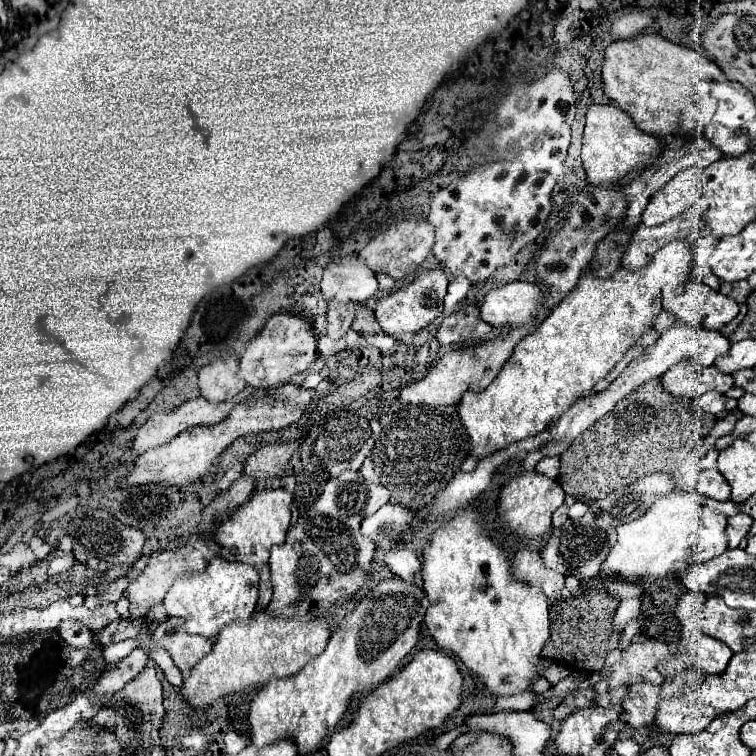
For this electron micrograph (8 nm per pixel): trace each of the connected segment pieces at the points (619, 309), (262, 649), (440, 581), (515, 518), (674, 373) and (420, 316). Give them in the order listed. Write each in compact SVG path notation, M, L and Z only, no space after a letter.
M671 241L653 255L645 269L633 273L619 269L609 279L599 279L591 271L583 273L577 287L545 321L517 343L495 381L481 393L467 391L463 395L459 417L469 435L471 457L485 459L511 443L545 431L567 413L653 327L653 319L661 313L661 287L671 281L685 283L691 267L691 245Z
M265 611L253 615L247 623L229 623L215 639L211 653L191 669L183 681L181 695L191 709L207 709L225 695L263 687L269 679L291 677L325 649L329 633L329 619L299 621L275 617Z
M461 511L451 521L439 527L423 551L423 579L429 597L425 623L435 643L455 653L473 675L483 683L483 689L493 697L517 695L531 691L531 683L543 675L541 649L549 641L549 611L547 597L537 587L515 583L511 579L511 561L507 553L493 543L491 533L483 527L483 517L477 511Z
M523 473L515 477L509 485L505 485L499 493L497 517L501 521L501 529L509 535L517 535L521 541L541 539L551 531L551 515L557 507L561 507L565 499L565 491L561 485L549 477L539 473Z
M677 363L661 377L663 387L671 395L695 399L705 391L719 391L725 393L733 387L731 375L719 375L715 367L695 367L691 363Z
M433 269L433 271L425 271L417 275L411 283L403 285L403 289L395 289L391 295L385 295L383 299L379 299L375 317L381 329L395 339L421 331L423 327L427 327L433 319L437 319L443 313L443 297L447 293L447 285L449 281L445 277L445 271Z

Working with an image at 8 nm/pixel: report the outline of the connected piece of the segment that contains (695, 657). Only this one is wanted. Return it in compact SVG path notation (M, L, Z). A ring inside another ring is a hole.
M703 635L697 641L697 645L689 651L689 665L693 665L693 669L689 671L701 671L705 675L721 675L727 669L731 655L733 651L725 643L719 643L717 639Z

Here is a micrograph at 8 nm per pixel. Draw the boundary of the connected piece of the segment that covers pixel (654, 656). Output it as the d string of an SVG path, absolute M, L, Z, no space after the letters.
M635 639L631 645L623 651L623 661L613 667L611 679L609 679L609 691L621 687L621 685L635 685L635 683L653 683L661 685L663 675L657 671L657 665L661 659L667 657L665 643L655 639Z

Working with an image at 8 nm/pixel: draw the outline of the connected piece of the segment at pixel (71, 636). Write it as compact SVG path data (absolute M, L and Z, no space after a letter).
M67 621L67 623L63 623L63 625L61 625L61 629L59 629L59 633L61 633L63 641L65 641L67 645L71 645L71 647L77 647L77 637L81 635L81 631L77 633L77 625L81 625L81 623Z

